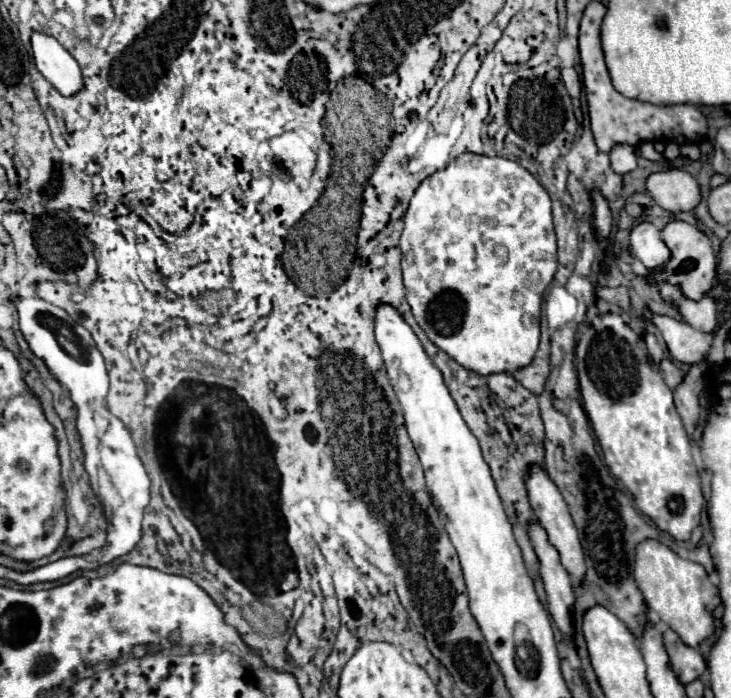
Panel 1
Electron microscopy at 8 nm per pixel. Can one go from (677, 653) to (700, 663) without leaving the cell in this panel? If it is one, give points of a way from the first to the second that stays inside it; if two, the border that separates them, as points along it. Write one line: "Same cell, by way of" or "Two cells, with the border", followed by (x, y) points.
Same cell, by way of (687, 660)

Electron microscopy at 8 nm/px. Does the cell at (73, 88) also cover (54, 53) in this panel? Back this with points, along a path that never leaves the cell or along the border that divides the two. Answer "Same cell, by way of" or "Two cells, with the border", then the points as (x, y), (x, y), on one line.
Same cell, by way of (64, 71)

